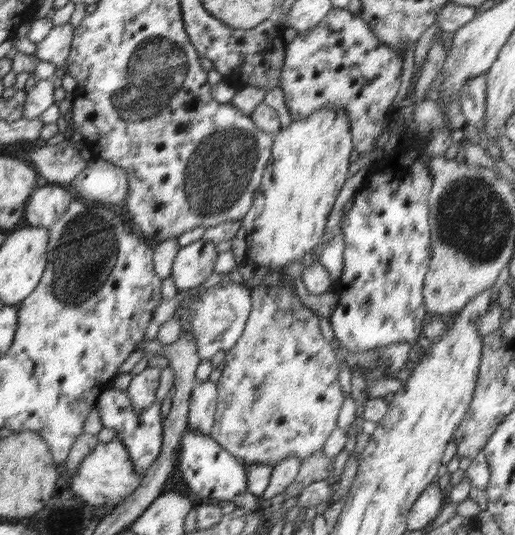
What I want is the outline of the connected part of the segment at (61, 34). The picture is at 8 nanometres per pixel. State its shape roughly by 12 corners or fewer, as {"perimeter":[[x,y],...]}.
{"perimeter":[[53,26],[36,43],[39,60],[58,68],[69,58],[73,26]]}

